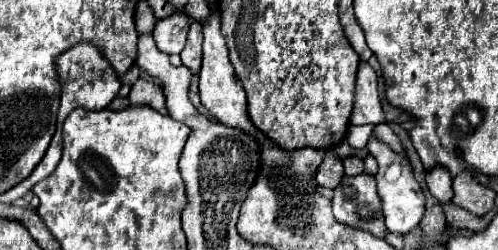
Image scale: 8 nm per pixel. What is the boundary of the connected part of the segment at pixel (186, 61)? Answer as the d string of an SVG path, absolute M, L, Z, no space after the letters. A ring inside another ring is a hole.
M190 20L190 34L188 34L188 42L184 52L180 52L182 64L192 72L198 74L200 72L200 64L202 64L202 32L200 32L200 24L196 20Z

